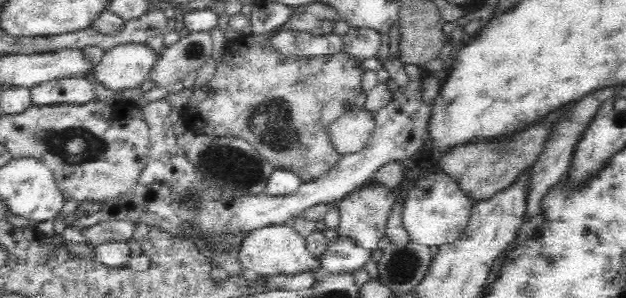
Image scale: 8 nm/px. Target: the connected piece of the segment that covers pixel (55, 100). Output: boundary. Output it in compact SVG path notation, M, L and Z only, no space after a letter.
M85 77L43 82L31 88L31 99L34 105L82 105L95 99L94 84Z

